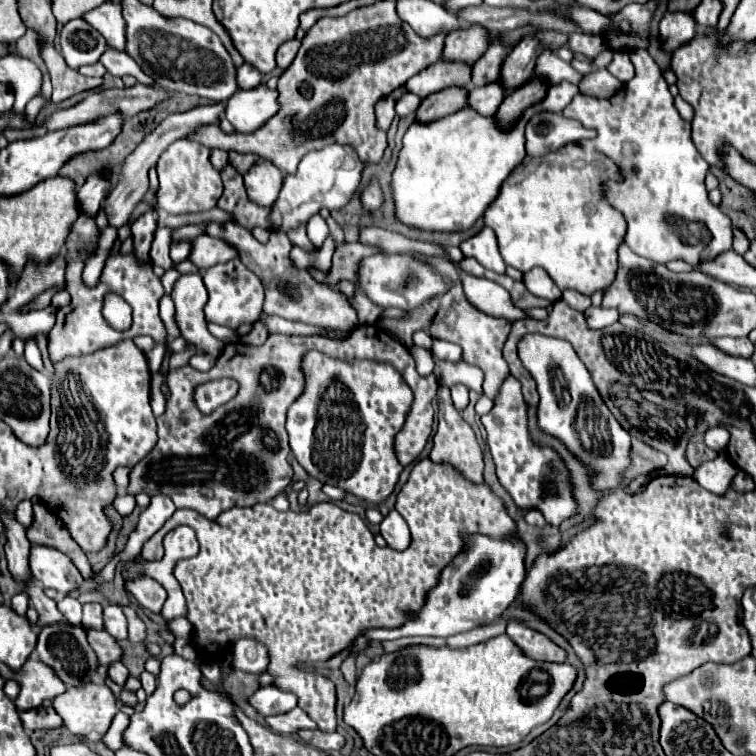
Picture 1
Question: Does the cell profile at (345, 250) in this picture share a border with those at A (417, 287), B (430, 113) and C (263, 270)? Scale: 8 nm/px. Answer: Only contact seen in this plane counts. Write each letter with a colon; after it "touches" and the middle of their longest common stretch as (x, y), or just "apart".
A: touches (359, 265)
B: apart
C: touches (321, 281)

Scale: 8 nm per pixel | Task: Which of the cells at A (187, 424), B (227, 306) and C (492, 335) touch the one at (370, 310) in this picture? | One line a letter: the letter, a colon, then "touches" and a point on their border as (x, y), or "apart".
A: touches (367, 324)
B: apart
C: touches (391, 318)

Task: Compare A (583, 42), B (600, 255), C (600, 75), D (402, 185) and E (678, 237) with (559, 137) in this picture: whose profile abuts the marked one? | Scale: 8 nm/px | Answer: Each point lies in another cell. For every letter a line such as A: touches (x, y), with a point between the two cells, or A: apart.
A: apart
B: touches (550, 152)
C: apart
D: touches (529, 120)
E: touches (582, 126)

